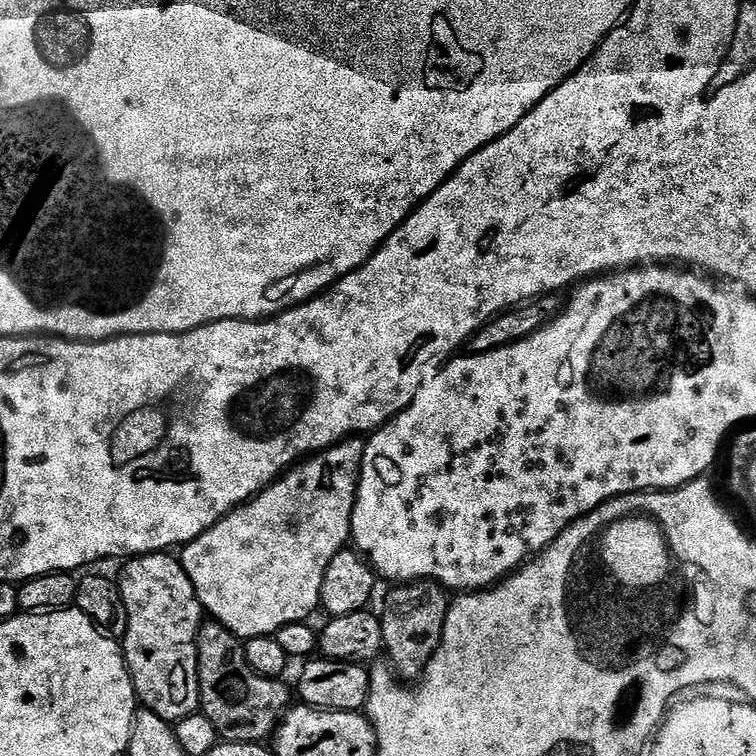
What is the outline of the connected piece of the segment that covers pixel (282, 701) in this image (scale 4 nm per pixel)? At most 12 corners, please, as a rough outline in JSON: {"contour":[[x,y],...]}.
{"contour":[[196,635],[199,711],[229,744],[267,741],[288,711],[283,679],[244,661],[240,637]]}

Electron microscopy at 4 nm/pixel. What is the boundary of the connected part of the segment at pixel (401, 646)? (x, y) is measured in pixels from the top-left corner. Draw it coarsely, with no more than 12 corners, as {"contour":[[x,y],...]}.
{"contour":[[431,580],[393,589],[383,651],[416,682],[438,650],[450,600]]}

